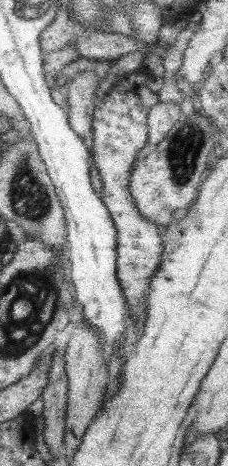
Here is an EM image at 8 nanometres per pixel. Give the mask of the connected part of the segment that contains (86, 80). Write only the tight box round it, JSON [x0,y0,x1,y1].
[64,70,100,139]

